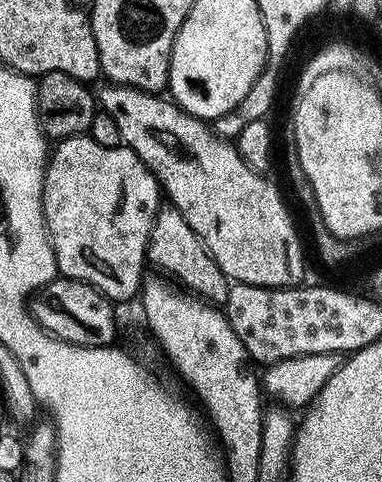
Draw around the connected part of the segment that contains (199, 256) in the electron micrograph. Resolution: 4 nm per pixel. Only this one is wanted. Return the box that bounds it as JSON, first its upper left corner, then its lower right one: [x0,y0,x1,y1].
[146,206,232,306]

